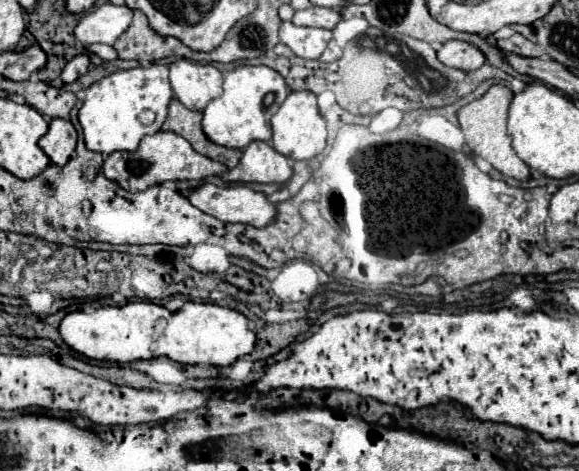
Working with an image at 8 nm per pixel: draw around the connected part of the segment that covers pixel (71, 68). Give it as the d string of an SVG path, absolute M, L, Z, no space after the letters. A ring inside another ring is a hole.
M81 53L81 55L75 55L67 65L65 65L65 69L63 69L63 73L61 73L61 81L63 83L73 83L79 75L83 75L87 69L89 69L89 55L85 55L85 53Z

